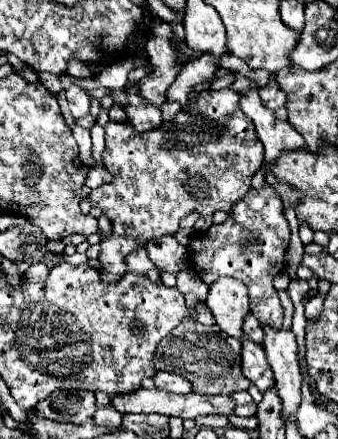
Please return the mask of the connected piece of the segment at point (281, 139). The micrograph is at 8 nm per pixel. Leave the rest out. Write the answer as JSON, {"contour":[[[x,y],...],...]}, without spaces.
{"contour":[[[256,85],[254,89],[240,93],[240,107],[244,115],[248,115],[256,125],[258,139],[266,149],[266,155],[264,155],[266,163],[274,163],[282,155],[282,151],[304,149],[306,145],[302,135],[288,121],[280,121],[274,115],[274,111],[262,103],[260,99],[262,89],[264,87]]]}

